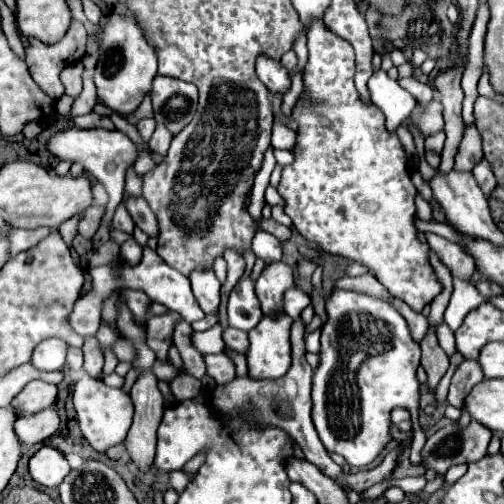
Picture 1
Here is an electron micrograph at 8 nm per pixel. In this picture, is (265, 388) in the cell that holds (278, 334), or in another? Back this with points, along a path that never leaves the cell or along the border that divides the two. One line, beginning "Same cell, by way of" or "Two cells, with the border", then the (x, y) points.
Two cells, with the border (249, 377), (257, 380), (279, 379), (288, 372), (288, 369), (292, 366), (290, 335), (294, 320)

